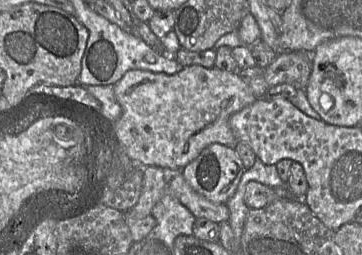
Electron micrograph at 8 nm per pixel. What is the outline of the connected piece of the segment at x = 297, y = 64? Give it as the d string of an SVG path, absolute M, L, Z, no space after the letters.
M305 51L284 52L265 68L264 77L269 88L290 84L305 90L313 68L312 53Z

